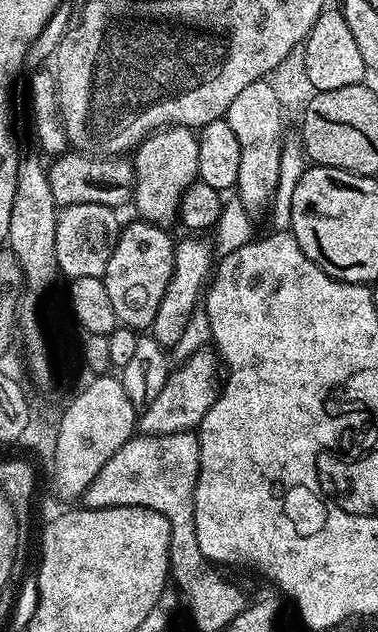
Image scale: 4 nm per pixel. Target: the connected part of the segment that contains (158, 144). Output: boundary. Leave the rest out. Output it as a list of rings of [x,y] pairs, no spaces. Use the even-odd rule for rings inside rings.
[[[170,125],[161,127],[155,133],[149,133],[134,150],[134,164],[136,166],[136,192],[134,194],[134,206],[141,218],[151,221],[153,225],[161,227],[171,226],[171,221],[177,220],[180,212],[180,200],[186,191],[198,180],[198,136],[189,126]]]

